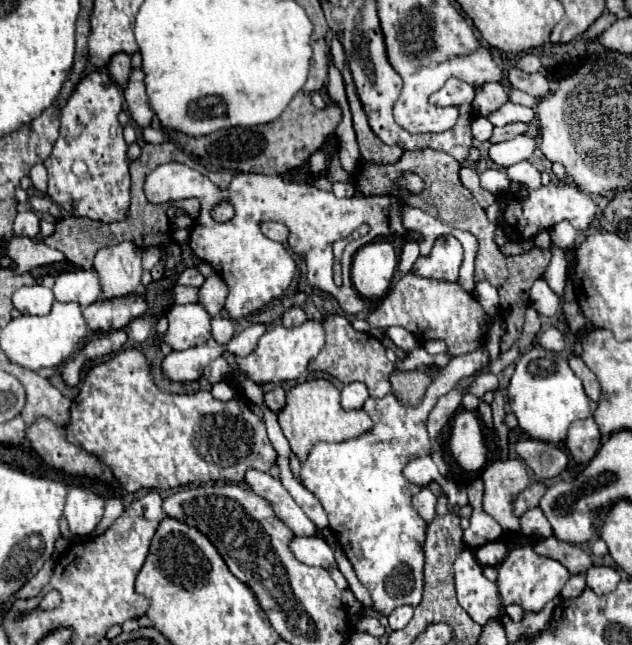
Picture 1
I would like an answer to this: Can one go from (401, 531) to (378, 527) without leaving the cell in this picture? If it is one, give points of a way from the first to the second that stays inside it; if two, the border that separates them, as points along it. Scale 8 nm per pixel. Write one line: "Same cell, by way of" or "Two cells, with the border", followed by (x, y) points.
Same cell, by way of (392, 528)

